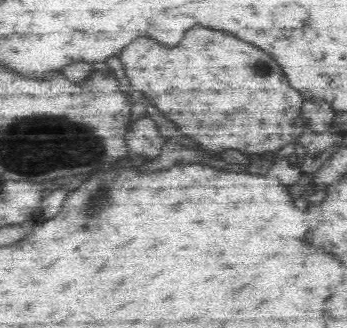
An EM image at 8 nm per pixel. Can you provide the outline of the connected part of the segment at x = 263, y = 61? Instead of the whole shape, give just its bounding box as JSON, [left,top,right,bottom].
[119,25,304,156]

